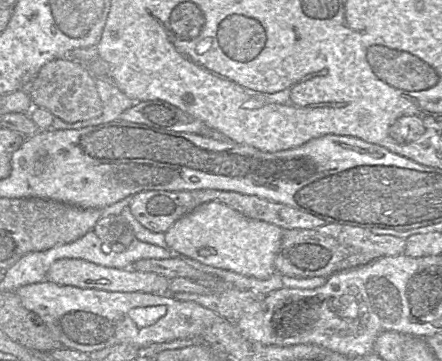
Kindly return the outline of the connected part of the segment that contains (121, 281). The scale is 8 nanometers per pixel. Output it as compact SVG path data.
M63 258L55 261L48 269L46 280L59 285L74 286L83 289L96 289L109 292L144 292L166 295L170 279L152 272L139 272L132 268L117 269L75 258Z

